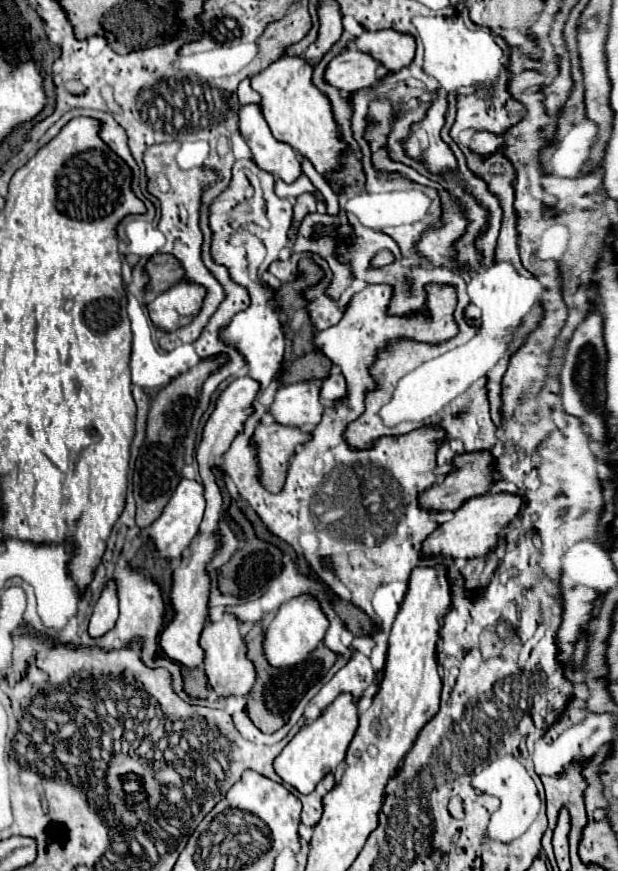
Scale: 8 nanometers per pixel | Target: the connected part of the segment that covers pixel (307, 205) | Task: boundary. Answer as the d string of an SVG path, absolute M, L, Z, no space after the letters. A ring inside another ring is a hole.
M304 193L304 195L300 195L300 197L296 199L292 225L290 225L290 229L288 229L288 239L290 239L290 241L296 241L300 223L304 221L304 217L306 217L308 213L314 213L314 211L316 211L316 199L314 199L310 193Z

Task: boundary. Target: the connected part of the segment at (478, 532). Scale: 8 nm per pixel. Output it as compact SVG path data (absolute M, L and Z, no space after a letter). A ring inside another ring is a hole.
M496 493L496 495L480 495L474 499L468 499L458 511L454 511L454 517L446 523L442 523L426 541L424 551L428 555L444 555L452 559L472 559L488 555L488 551L494 551L500 543L500 535L504 529L518 519L522 507L526 507L526 499L518 493Z

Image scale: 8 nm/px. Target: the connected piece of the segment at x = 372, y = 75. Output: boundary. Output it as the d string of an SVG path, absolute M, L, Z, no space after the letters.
M348 47L342 55L330 61L324 77L334 87L352 93L366 87L374 87L378 83L378 67L380 63L372 55Z

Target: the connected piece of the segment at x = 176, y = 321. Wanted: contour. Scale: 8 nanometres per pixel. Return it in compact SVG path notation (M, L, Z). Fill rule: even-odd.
M180 281L162 295L158 295L152 303L148 303L148 313L152 323L158 329L176 331L194 319L202 309L202 299L206 297L206 287L200 283Z

